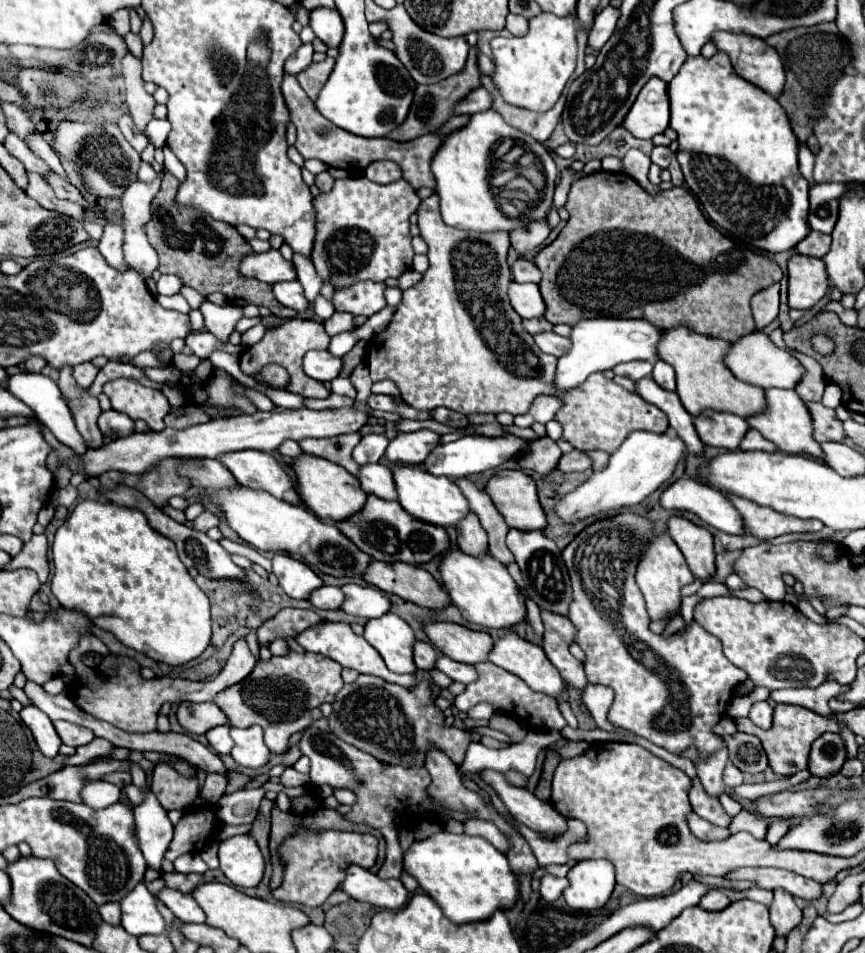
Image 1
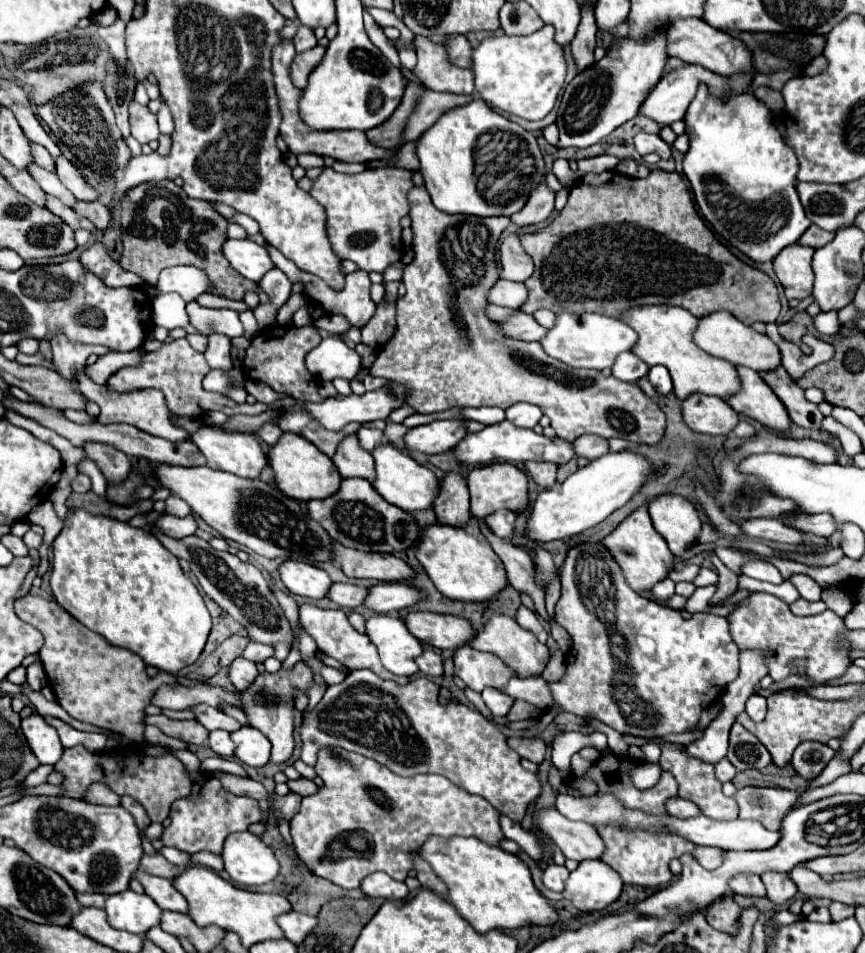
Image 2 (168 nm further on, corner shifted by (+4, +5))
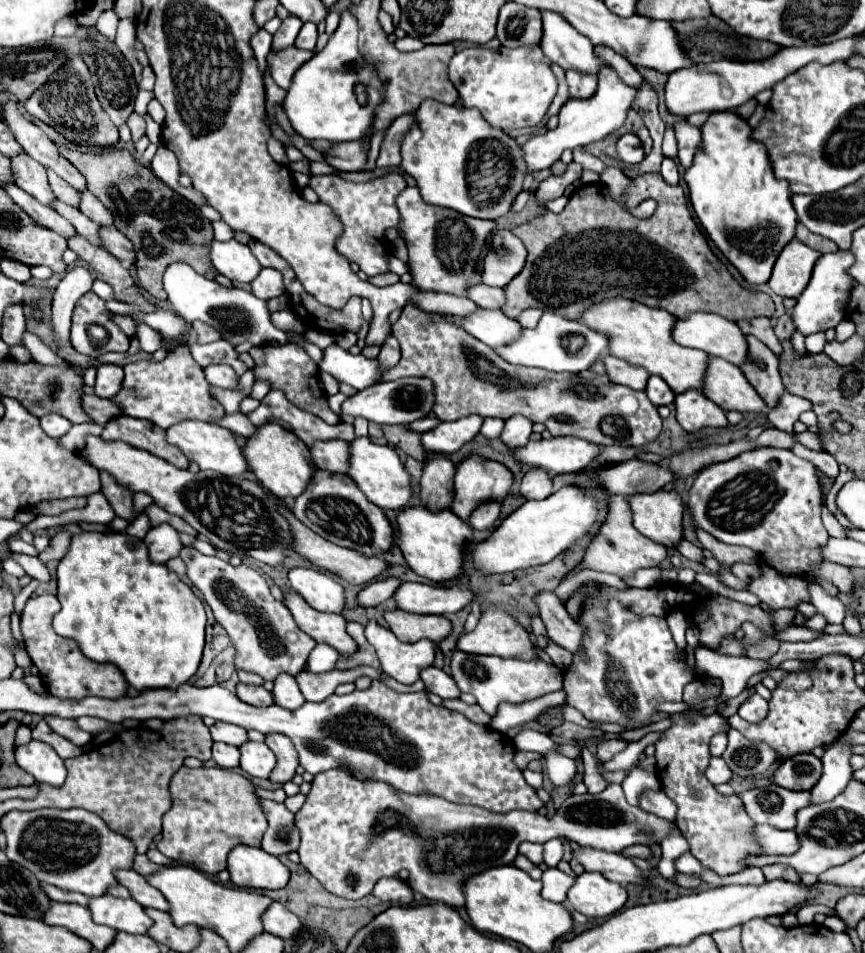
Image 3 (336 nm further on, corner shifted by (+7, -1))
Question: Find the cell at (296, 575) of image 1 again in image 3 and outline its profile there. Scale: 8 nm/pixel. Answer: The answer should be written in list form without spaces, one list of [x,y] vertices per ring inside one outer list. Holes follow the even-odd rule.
[[[293,568],[289,570],[291,588],[315,610],[341,614],[345,596],[341,584],[329,578],[321,570],[313,568]]]

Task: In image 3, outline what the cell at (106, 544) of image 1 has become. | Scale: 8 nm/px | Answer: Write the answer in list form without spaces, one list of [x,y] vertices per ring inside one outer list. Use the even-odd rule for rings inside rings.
[[[125,532],[75,534],[57,566],[57,598],[61,610],[53,618],[55,632],[79,642],[87,658],[119,666],[133,688],[177,688],[197,672],[207,624],[203,602],[173,570],[149,560],[143,540]]]

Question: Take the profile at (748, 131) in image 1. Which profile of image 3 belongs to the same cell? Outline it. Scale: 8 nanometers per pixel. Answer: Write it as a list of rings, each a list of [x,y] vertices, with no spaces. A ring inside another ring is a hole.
[[[715,112],[701,126],[701,146],[695,152],[691,168],[685,170],[685,182],[689,186],[689,198],[693,210],[715,242],[715,246],[727,256],[727,260],[743,274],[749,284],[763,284],[769,280],[773,264],[781,250],[795,238],[795,228],[799,224],[797,212],[791,204],[791,190],[787,180],[779,180],[771,168],[771,158],[767,146],[751,138],[753,128],[735,112]]]

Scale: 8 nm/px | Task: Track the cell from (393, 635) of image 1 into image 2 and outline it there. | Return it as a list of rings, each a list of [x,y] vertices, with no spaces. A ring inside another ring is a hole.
[[[376,614],[366,620],[366,632],[378,648],[384,668],[398,676],[412,676],[418,672],[414,658],[418,658],[424,650],[400,618]]]

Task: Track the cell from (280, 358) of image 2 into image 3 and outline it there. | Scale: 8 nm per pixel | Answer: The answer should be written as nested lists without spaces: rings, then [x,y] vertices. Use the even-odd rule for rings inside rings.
[[[285,344],[285,346],[255,346],[249,350],[255,368],[255,380],[265,380],[269,382],[271,390],[283,390],[283,394],[287,396],[287,400],[291,400],[297,408],[319,416],[321,420],[325,420],[327,424],[339,424],[339,416],[327,406],[327,396],[319,386],[319,378],[317,378],[317,364],[309,358],[309,354],[297,346],[297,344]]]

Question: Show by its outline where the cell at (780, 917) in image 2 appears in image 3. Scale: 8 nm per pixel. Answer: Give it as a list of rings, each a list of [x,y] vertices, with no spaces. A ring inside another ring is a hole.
[[[801,906],[799,910],[797,910],[797,920],[799,920],[799,924],[813,924],[813,916],[817,914],[817,912],[823,912],[823,914],[831,914],[831,910],[829,908],[825,908],[825,906]]]

